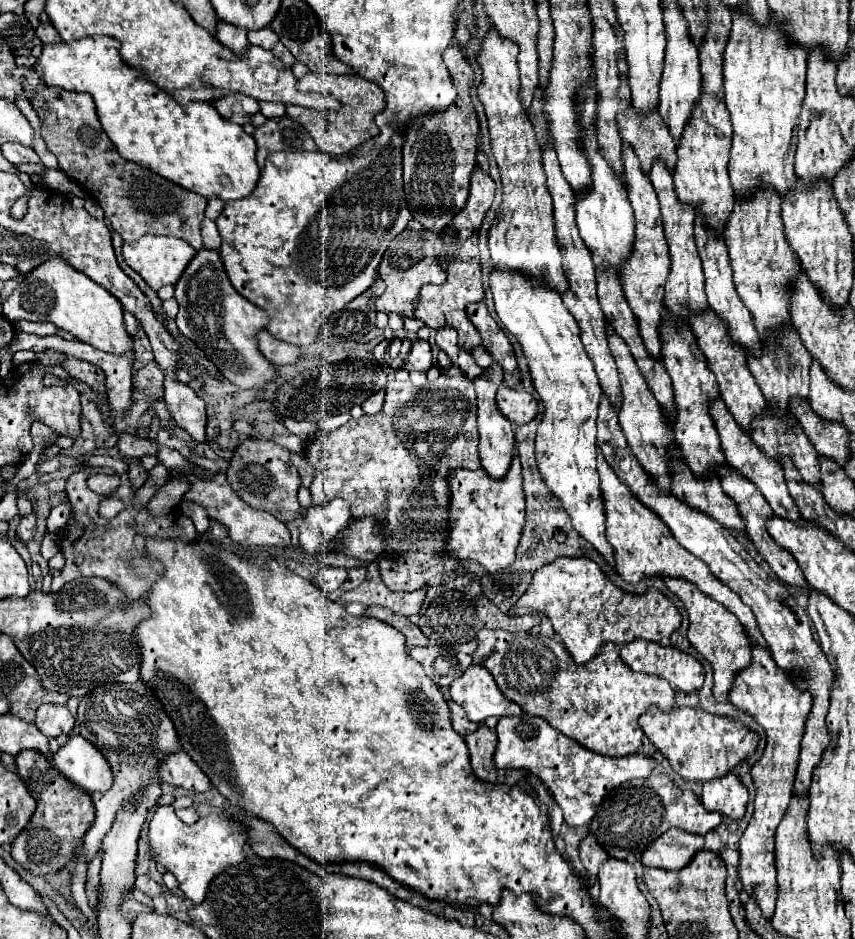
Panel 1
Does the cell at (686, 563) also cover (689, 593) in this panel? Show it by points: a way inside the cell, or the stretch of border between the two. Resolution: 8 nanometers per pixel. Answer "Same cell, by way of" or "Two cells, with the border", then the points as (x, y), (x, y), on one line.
Two cells, with the border (662, 577), (690, 580), (690, 583), (696, 584), (701, 592), (704, 592), (726, 608)

